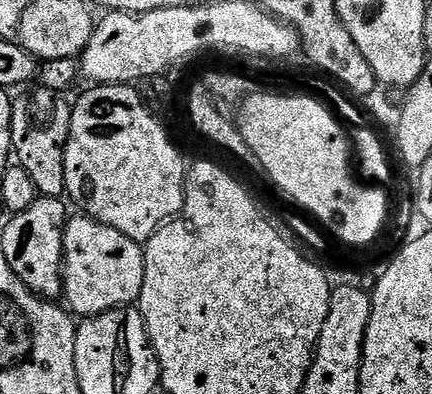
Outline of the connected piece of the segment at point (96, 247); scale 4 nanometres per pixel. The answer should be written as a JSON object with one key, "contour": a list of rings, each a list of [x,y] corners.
{"contour":[[[72,215],[64,229],[63,300],[77,318],[97,317],[111,309],[132,307],[139,302],[144,278],[144,251],[141,242],[114,231],[93,217]]]}

